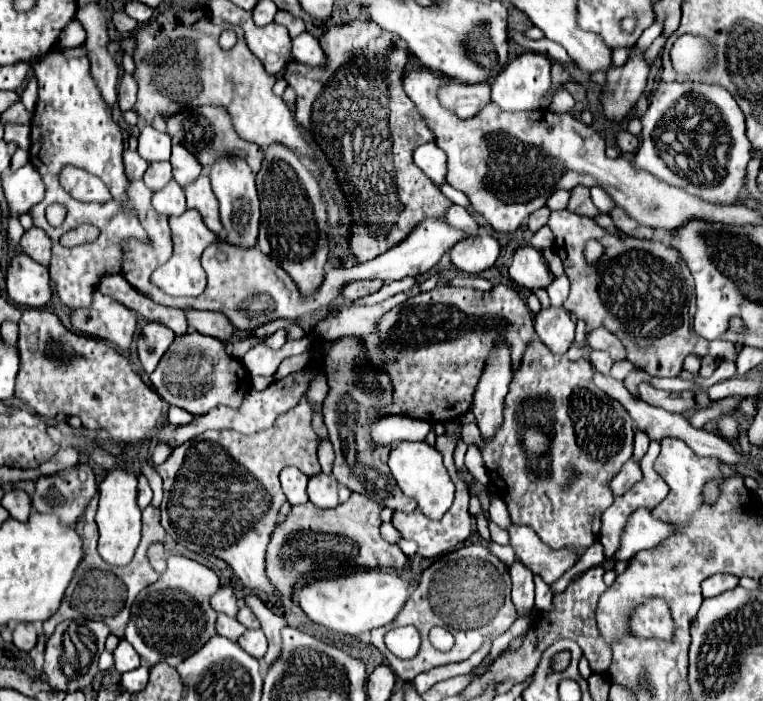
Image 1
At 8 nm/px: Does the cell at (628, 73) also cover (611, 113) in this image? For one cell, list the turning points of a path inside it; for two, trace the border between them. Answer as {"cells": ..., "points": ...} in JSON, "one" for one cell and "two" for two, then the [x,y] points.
{"cells":"one","points":[[619,101]]}

